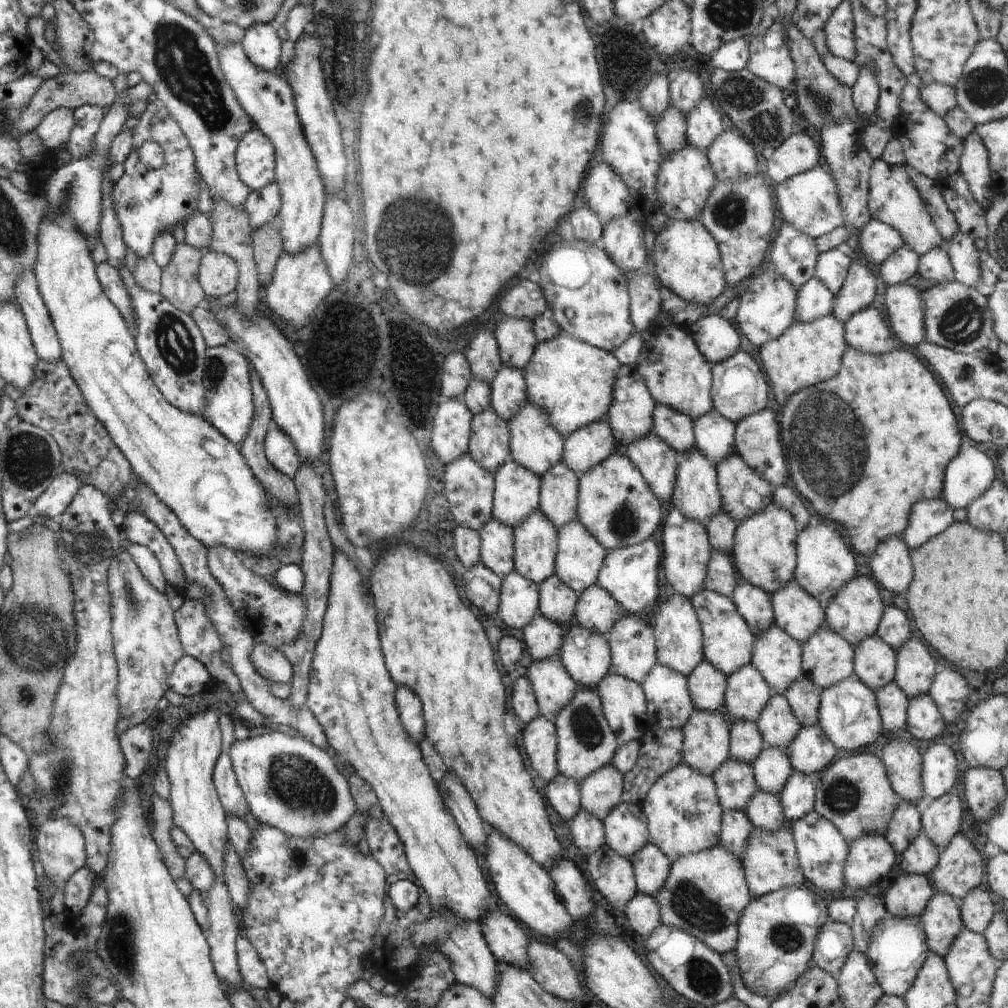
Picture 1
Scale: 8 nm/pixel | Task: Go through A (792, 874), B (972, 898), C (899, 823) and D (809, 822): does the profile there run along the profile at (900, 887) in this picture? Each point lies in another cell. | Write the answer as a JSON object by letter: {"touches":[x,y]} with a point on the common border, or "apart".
{"A":"apart","B":"apart","C":"apart","D":"apart"}

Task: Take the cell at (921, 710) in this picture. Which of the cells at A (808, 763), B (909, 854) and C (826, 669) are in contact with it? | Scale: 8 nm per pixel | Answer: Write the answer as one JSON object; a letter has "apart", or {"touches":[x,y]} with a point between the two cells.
{"A":"apart","B":"apart","C":"apart"}

